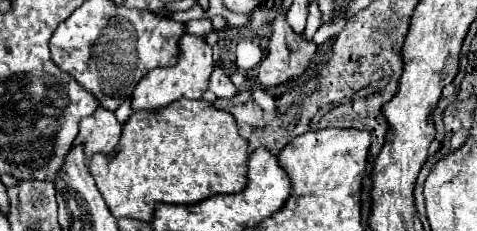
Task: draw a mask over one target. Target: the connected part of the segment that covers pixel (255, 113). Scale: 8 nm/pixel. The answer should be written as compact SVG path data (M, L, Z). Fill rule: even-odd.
M240 90L238 98L234 98L234 102L216 100L214 106L230 112L238 124L248 124L250 128L264 128L266 126L264 110L252 100L252 94L248 90Z

